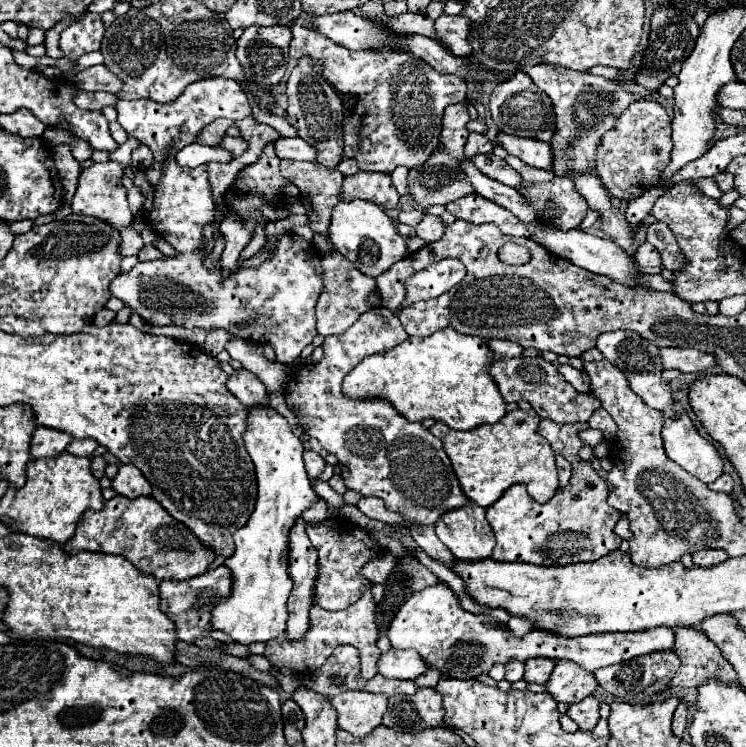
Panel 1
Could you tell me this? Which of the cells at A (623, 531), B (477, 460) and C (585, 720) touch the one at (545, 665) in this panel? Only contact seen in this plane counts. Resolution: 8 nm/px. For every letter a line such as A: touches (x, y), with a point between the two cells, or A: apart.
A: apart
B: apart
C: apart

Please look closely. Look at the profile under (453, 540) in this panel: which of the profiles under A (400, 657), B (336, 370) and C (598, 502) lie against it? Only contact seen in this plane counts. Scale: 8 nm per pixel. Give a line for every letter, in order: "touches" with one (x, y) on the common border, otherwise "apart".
A: apart
B: touches (451, 509)
C: touches (492, 530)

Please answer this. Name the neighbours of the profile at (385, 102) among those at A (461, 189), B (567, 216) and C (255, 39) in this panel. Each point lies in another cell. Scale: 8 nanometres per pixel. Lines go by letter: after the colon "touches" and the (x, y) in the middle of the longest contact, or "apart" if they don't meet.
A: touches (442, 117)
B: apart
C: touches (289, 43)

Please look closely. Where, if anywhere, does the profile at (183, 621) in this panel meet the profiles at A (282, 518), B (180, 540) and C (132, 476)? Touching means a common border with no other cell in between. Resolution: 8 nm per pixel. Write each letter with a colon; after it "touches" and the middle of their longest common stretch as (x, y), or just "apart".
A: touches (225, 598)
B: touches (185, 579)
C: apart

